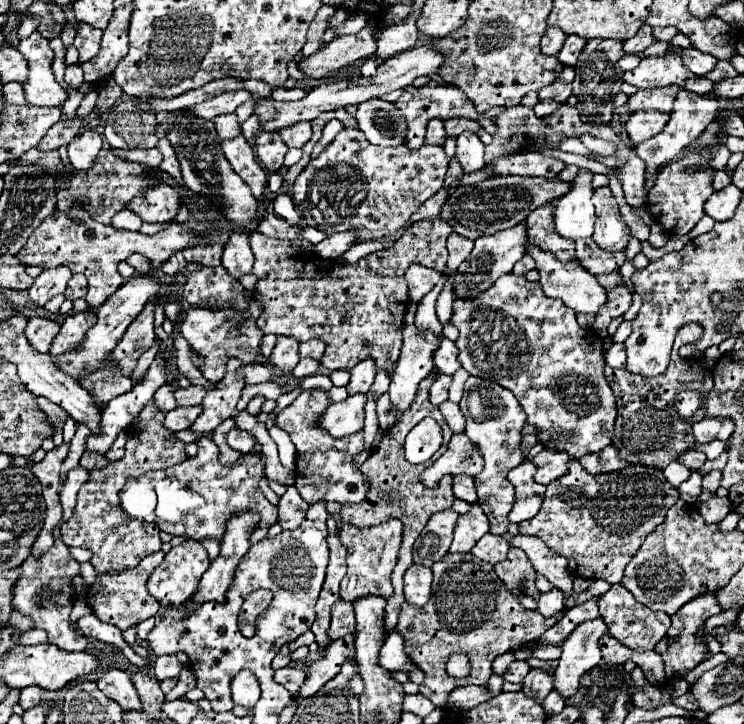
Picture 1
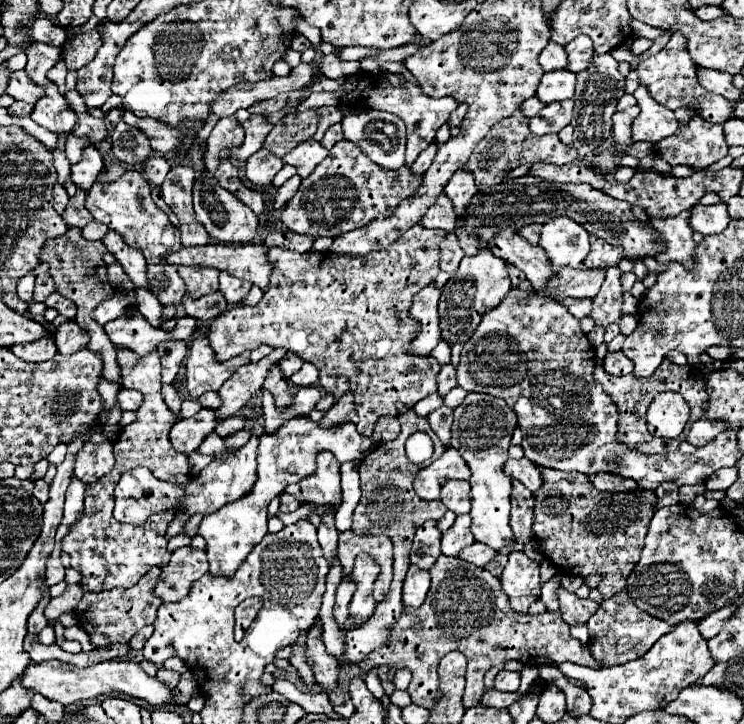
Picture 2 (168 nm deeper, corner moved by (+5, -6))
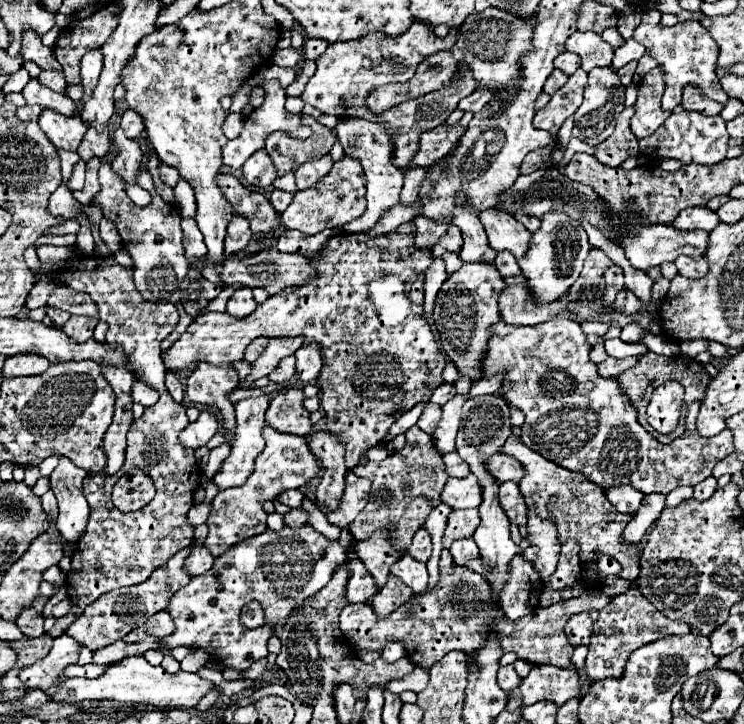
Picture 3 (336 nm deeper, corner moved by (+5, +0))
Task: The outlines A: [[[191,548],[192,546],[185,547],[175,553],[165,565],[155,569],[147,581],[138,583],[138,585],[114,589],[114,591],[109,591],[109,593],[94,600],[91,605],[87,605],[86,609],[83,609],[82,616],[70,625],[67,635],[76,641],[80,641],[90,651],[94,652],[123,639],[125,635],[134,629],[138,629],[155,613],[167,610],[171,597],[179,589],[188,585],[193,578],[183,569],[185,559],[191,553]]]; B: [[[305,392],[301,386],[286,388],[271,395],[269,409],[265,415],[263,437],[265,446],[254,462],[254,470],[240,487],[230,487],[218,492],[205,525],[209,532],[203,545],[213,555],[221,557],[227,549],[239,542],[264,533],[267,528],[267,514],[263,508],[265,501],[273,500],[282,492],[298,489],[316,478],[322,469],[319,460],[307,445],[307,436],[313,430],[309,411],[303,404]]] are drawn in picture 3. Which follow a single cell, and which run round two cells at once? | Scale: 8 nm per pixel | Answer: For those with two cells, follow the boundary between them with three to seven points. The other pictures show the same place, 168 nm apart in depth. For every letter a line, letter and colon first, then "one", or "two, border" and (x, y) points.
A: one
B: two, border (265, 424), (267, 423), (280, 432), (306, 438)

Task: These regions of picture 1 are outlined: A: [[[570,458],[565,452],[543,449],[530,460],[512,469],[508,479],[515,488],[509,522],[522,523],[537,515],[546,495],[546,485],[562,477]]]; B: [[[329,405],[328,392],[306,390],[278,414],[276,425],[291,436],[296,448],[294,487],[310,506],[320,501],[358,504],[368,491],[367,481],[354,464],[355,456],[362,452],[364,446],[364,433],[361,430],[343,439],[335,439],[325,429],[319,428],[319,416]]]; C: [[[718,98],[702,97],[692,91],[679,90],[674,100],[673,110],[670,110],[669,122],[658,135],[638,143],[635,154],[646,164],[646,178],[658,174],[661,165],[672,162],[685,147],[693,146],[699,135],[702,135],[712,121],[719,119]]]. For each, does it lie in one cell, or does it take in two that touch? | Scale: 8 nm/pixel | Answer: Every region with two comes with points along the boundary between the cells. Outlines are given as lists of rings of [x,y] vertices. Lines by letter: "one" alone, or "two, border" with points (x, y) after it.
A: two, border (530, 459), (535, 468), (532, 478), (545, 486)
B: one
C: one

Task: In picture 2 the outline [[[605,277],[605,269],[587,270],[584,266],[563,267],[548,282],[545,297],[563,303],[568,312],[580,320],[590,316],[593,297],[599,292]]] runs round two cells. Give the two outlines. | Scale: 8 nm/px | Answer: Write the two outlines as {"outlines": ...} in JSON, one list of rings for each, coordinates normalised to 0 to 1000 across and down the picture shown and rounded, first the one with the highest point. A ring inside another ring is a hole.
{"outlines":[[[[785,367],[757,369],[737,390],[733,410],[741,412],[746,417],[754,417],[757,412],[797,413],[805,403],[813,383],[813,372],[789,373],[789,369]]],[[[757,412],[754,419],[761,423],[767,435],[778,442],[793,436],[797,424],[797,413],[792,412]]]]}

